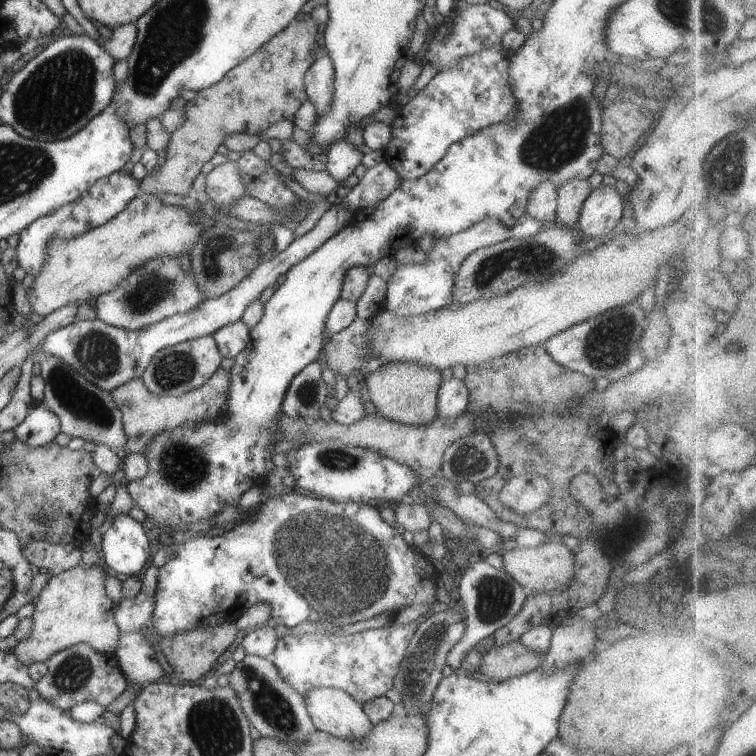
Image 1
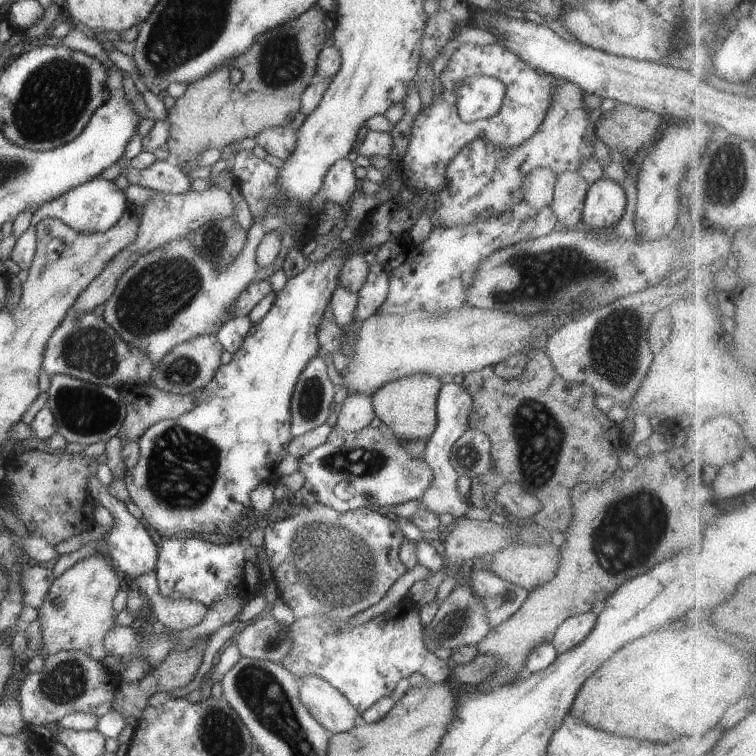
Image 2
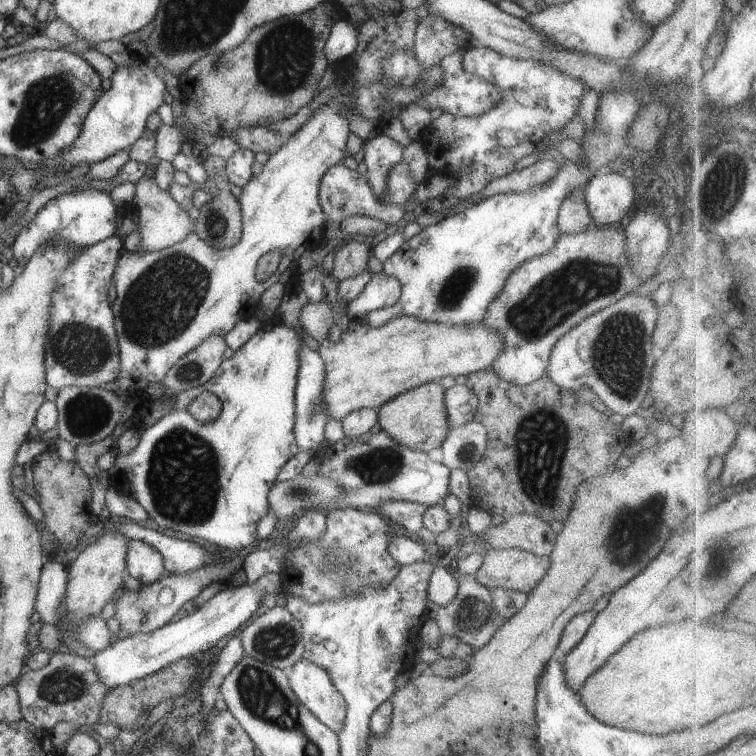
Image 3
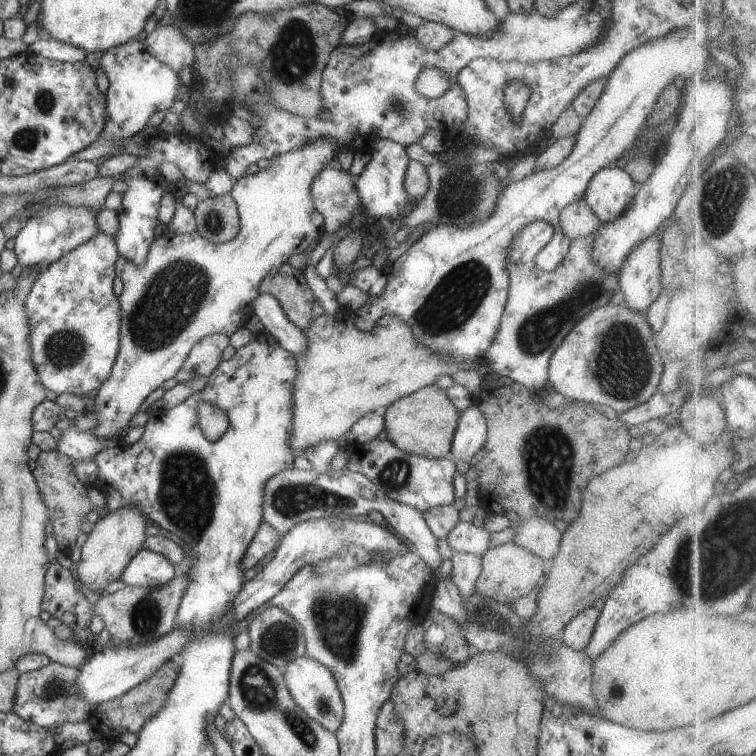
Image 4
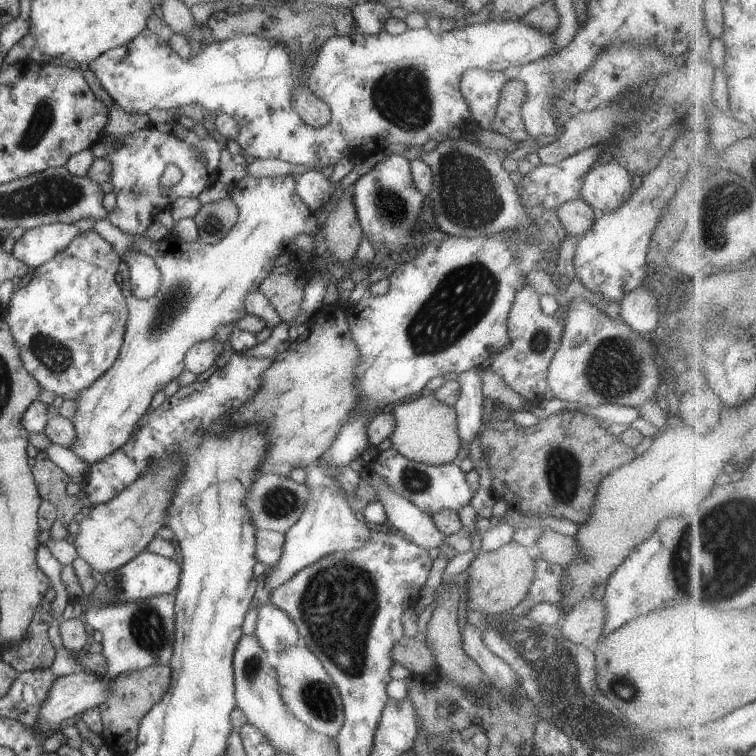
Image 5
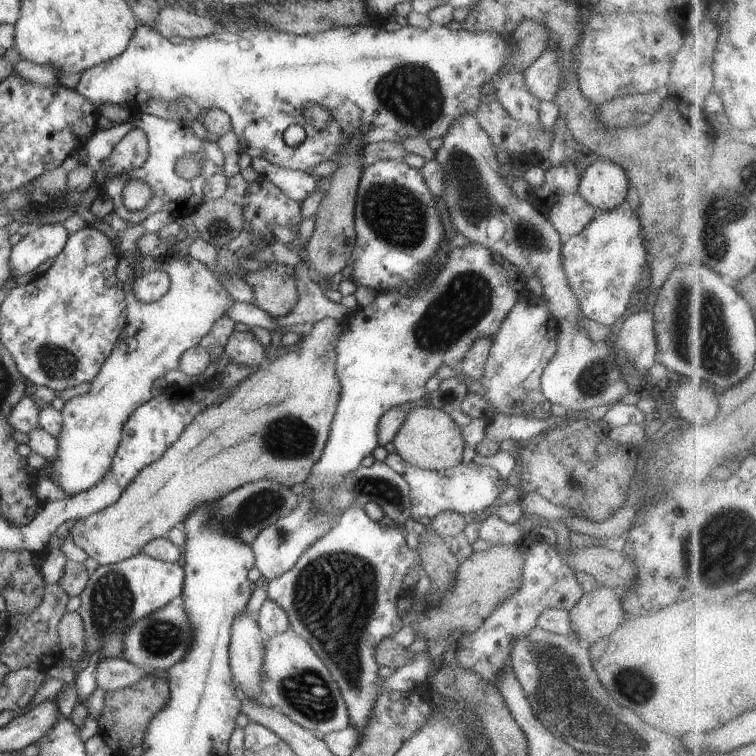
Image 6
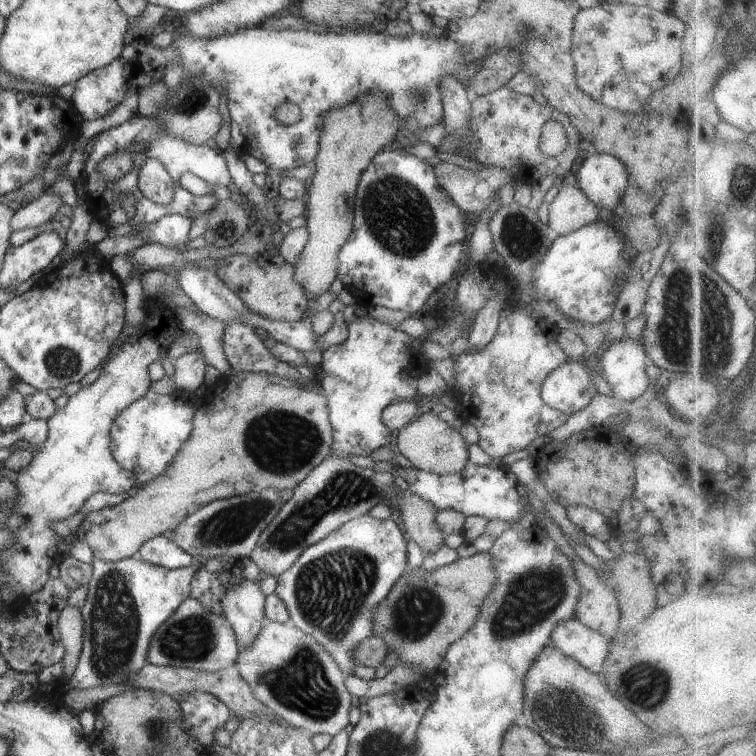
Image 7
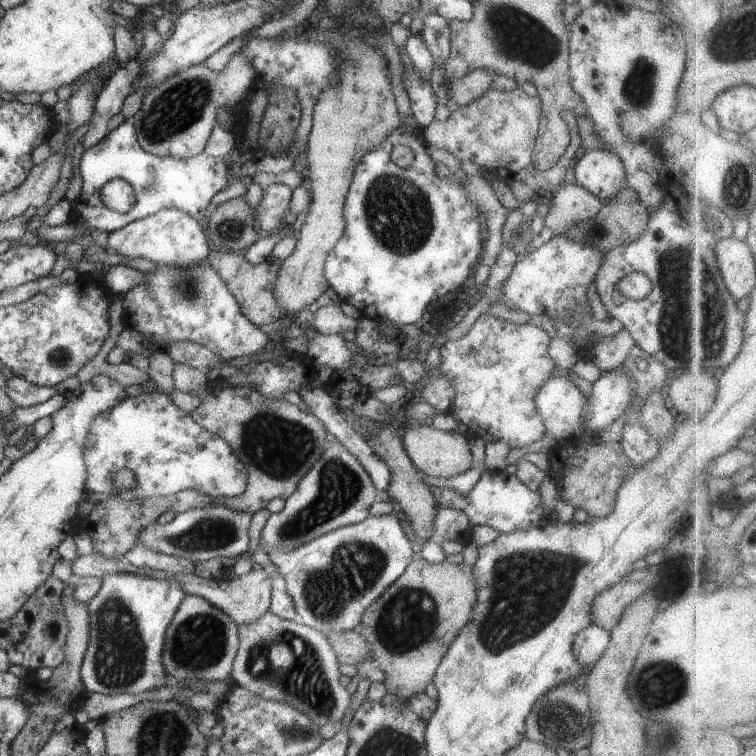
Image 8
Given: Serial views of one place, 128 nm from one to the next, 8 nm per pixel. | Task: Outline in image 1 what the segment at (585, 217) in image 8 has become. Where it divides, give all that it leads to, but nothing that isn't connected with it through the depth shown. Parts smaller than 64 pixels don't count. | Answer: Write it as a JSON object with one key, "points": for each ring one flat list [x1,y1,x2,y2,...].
{"points":[[569,180,557,189,557,224,575,228,584,201,593,190,587,180]]}

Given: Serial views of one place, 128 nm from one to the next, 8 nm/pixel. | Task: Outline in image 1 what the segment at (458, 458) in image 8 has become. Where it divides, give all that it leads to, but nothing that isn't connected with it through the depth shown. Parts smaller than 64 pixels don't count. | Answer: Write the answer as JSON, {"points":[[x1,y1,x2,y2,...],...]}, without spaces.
{"points":[[408,361,386,363,381,367,368,369,364,375,367,391,376,410,382,416,407,425,430,424,439,415,437,392,442,374,437,368]]}

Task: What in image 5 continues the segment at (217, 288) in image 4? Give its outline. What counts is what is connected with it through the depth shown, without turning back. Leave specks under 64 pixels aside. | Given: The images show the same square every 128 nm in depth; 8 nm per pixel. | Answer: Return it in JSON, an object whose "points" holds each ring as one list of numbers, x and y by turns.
{"points":[[295,174,273,177,246,175,234,182,231,186,230,197,239,208,237,223,220,242,213,245,199,240,184,241,178,236,151,241,148,237,128,236,107,218,95,220,92,230,103,236,104,240,114,247,120,260,121,256,130,249,136,249,151,256,159,268,161,283,155,296,146,300,139,299,131,289,128,265,124,261,119,264,118,270,123,276,121,289,128,307,128,320,118,358,96,382,84,389,81,396,74,400,77,411,70,419,77,434,72,450,89,464,89,468,92,463,101,461,106,455,116,452,130,440,135,424,149,409,154,394,164,389,171,380,177,379,178,375,185,370,185,354,193,344,214,339,220,326,237,322,247,314,245,296,249,292,259,290,263,280,266,280,273,271,276,258,291,252,295,238,301,234,320,234,322,225,318,222,317,214,306,206,301,196,298,196,297,176]]}

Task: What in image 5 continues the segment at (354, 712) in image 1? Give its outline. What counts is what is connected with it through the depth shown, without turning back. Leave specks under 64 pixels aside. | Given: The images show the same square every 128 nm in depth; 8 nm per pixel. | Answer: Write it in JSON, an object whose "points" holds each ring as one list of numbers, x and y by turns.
{"points":[[305,644,286,647,279,654,279,662,274,667,282,700,292,716,305,722,317,733,336,738,344,722,344,711,341,694,338,692,332,677,324,665,307,649]]}

